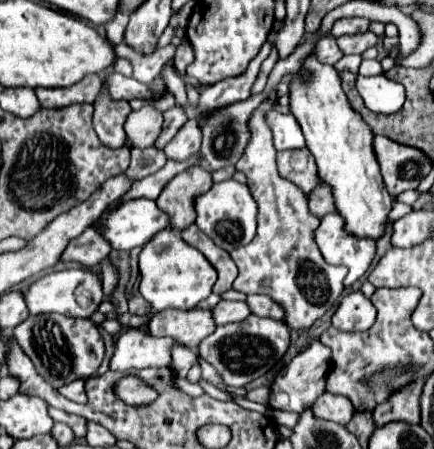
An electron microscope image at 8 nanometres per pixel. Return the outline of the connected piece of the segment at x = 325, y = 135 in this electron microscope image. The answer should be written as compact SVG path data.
M314 55L304 61L304 67L310 71L310 79L306 83L302 83L298 77L292 79L290 111L302 127L306 147L316 159L320 179L332 189L334 205L346 221L346 231L350 231L354 237L368 237L378 241L386 233L388 213L394 199L384 187L372 151L374 135L362 117L350 107L348 97L340 87L338 71L334 67L318 63Z

